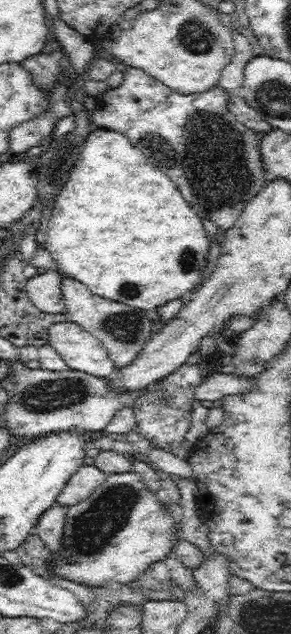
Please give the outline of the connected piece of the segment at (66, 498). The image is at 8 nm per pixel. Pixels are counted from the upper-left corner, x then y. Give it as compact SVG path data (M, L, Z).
M82 464L57 495L56 503L60 506L71 506L84 501L94 489L105 482L107 476L94 464Z

